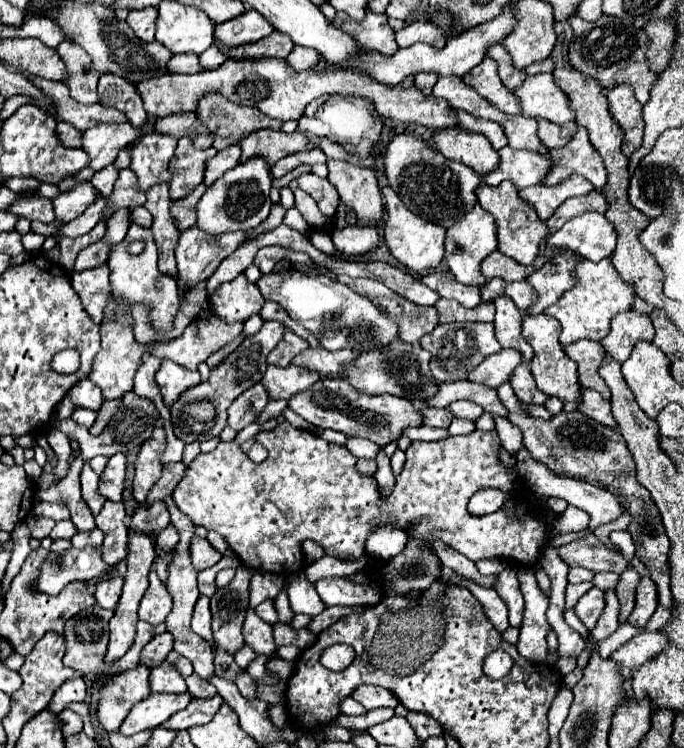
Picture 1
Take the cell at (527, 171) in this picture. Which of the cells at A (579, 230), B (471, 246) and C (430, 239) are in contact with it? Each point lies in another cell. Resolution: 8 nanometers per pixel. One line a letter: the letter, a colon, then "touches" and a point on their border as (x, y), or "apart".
A: apart
B: apart
C: apart

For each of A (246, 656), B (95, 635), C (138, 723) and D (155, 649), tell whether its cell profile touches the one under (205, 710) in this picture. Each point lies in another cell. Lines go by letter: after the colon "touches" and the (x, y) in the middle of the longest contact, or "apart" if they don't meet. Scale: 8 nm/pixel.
A: apart
B: apart
C: touches (176, 712)
D: apart

